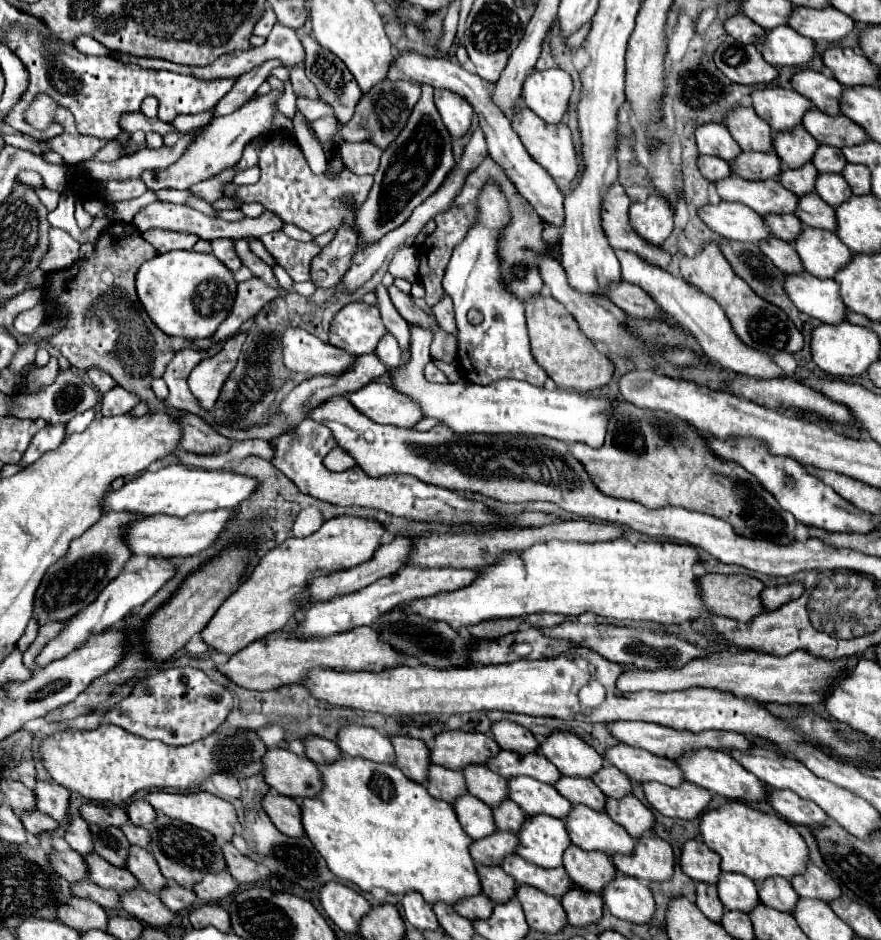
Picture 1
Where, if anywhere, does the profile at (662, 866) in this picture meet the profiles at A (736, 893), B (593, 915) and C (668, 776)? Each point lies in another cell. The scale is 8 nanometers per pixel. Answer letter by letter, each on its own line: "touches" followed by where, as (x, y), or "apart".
A: apart
B: apart
C: apart

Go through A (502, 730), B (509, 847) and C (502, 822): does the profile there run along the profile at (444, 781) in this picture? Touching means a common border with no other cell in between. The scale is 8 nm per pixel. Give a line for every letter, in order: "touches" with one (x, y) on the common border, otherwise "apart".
A: apart
B: apart
C: apart

